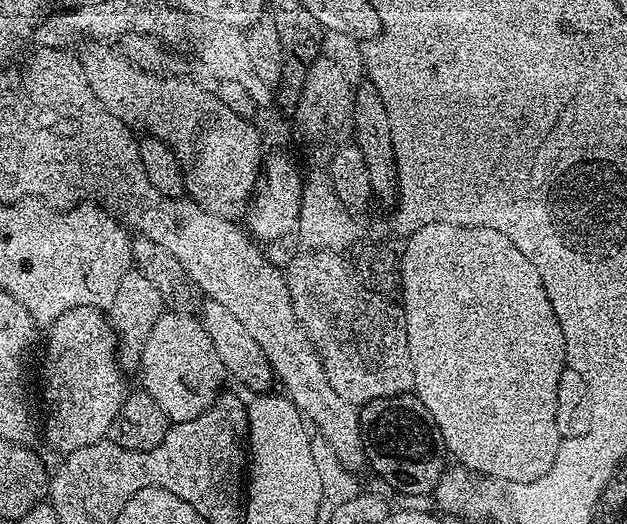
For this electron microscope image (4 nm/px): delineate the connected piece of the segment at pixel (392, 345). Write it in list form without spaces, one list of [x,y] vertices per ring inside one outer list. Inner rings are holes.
[[[311,249],[305,250],[303,253],[305,255],[298,256],[289,267],[286,267],[288,292],[292,298],[296,320],[302,324],[305,333],[310,337],[310,341],[316,346],[322,365],[326,369],[326,375],[330,377],[330,385],[334,385],[334,393],[346,397],[346,401],[357,405],[363,405],[375,399],[390,397],[391,395],[409,394],[414,388],[414,365],[410,365],[410,349],[406,341],[406,321],[404,320],[403,310],[393,300],[384,299],[378,293],[366,289],[366,285],[362,285],[362,281],[356,275],[355,266],[349,260],[347,263],[343,254],[335,251],[314,251]]]

